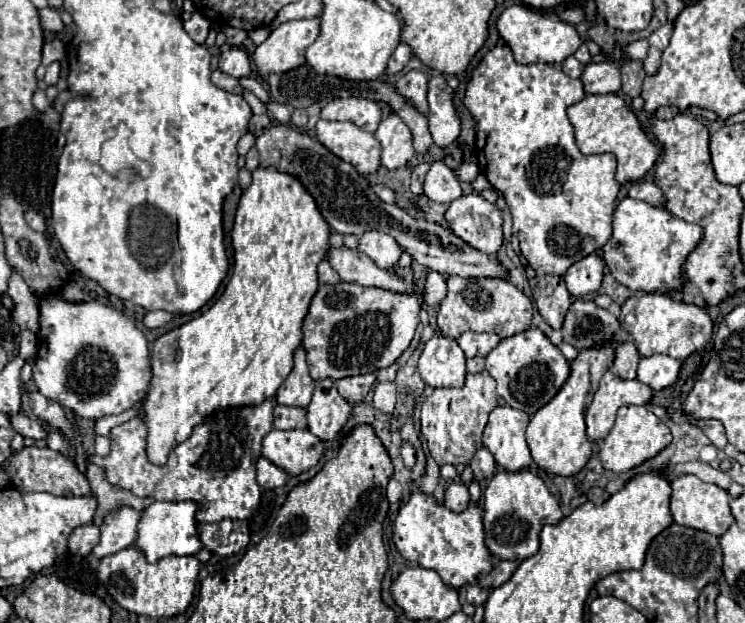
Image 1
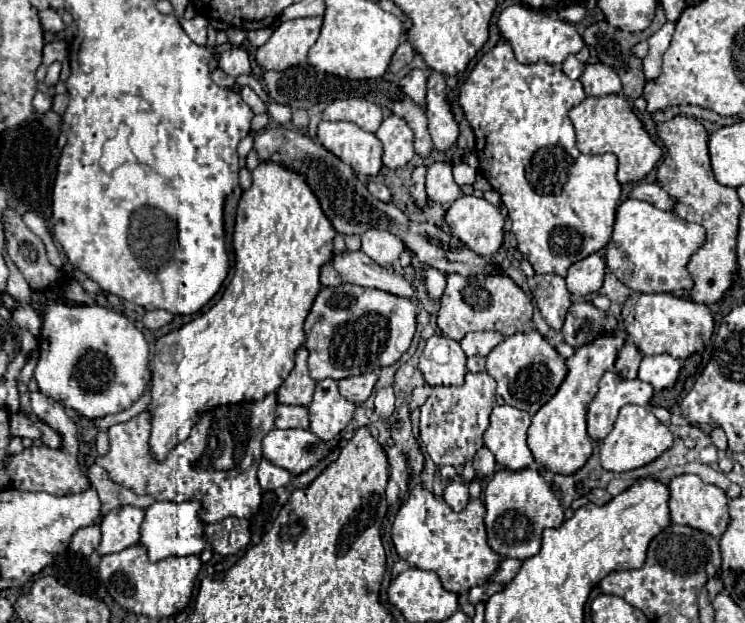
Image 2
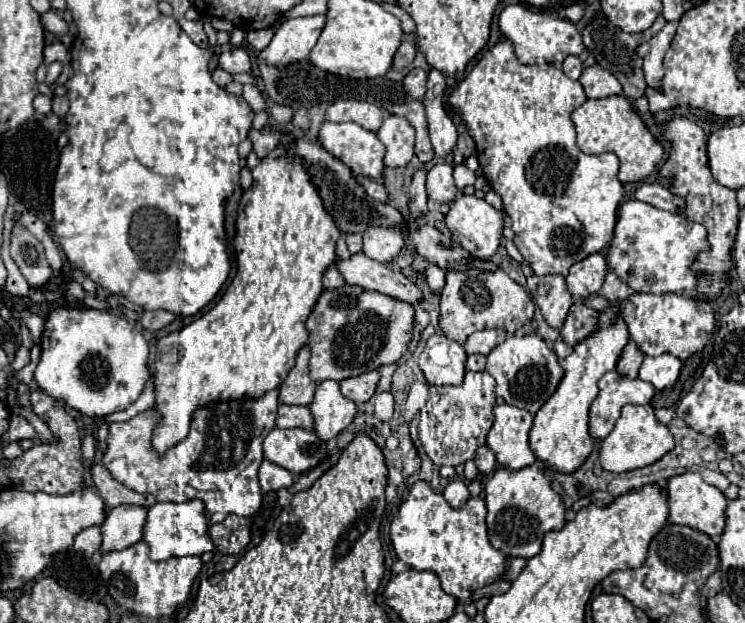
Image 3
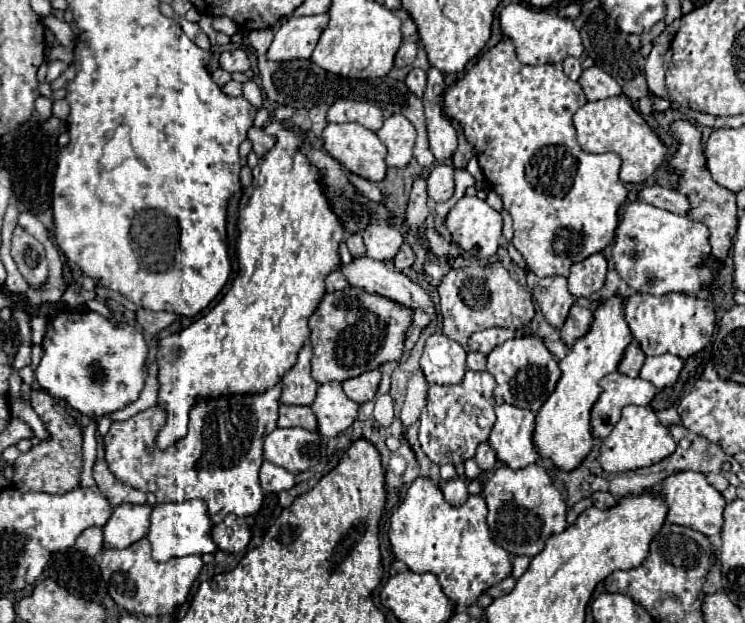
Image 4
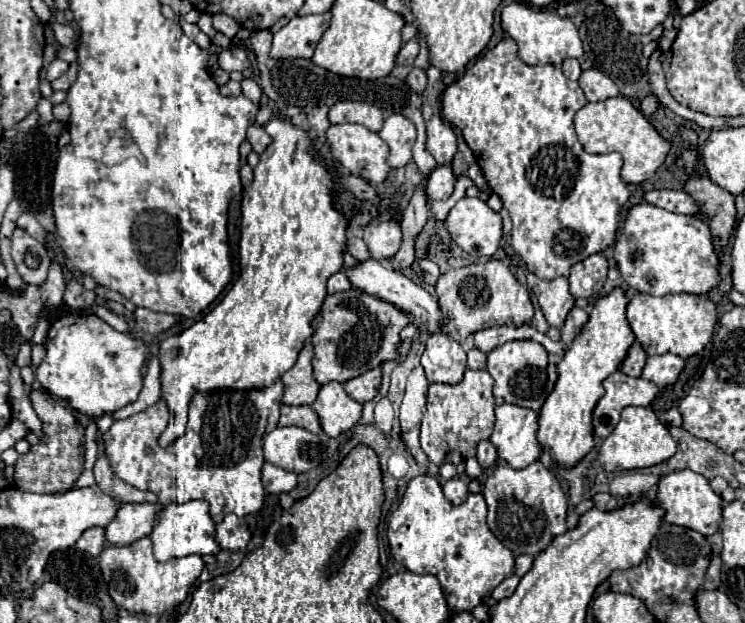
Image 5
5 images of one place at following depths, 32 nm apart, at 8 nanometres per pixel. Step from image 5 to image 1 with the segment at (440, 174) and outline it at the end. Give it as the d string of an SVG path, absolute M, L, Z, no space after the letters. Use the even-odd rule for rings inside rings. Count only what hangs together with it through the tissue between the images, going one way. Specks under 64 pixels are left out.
M434 162L426 174L424 194L432 202L450 204L462 194L462 188L460 188L458 180L454 178L454 172L444 162Z

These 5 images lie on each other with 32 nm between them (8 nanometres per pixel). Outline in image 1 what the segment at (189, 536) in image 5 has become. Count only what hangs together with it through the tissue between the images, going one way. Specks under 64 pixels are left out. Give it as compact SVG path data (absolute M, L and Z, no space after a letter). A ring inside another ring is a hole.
M154 502L142 512L142 520L138 524L136 546L146 554L148 562L156 562L172 554L192 556L204 548L198 536L196 508L198 504L192 504L192 502Z

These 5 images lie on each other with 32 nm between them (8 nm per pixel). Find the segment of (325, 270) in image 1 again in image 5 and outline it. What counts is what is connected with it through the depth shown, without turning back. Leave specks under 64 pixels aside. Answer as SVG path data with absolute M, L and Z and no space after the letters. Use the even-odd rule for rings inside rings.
M336 272L330 276L328 280L328 294L336 294L336 292L346 292L348 288L352 288L348 276L344 272Z

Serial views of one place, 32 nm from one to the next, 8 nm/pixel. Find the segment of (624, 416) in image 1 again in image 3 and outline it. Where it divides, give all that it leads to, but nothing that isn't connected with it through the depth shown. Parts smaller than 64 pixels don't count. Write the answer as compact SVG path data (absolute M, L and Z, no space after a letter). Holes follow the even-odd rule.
M628 404L622 408L622 414L620 414L614 430L602 440L600 464L604 470L618 474L618 472L628 472L628 470L650 466L672 450L674 450L674 438L672 438L670 430L662 422L658 422L652 408Z

